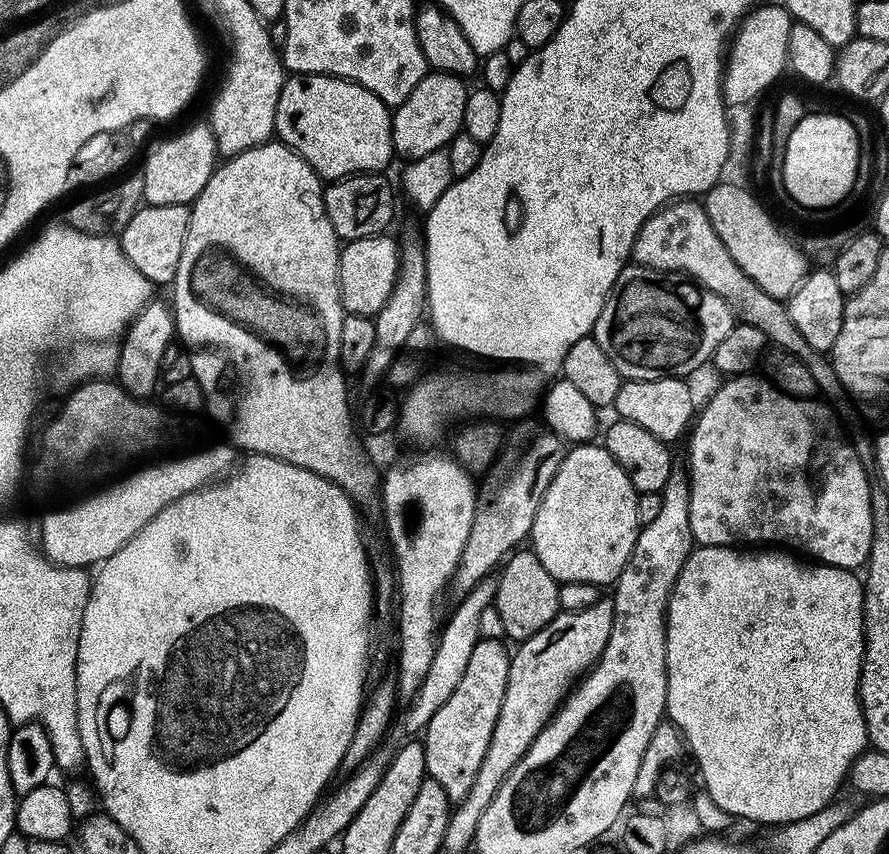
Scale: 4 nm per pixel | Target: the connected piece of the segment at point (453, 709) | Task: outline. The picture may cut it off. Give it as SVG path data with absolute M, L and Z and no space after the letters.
M478 640L458 688L442 708L431 716L423 729L427 775L438 782L442 790L446 790L452 802L459 802L470 794L470 786L474 786L474 774L478 774L478 766L482 766L482 758L486 758L486 746L490 746L490 734L494 734L498 710L502 710L502 698L506 694L510 670L510 652L502 645L500 640Z

